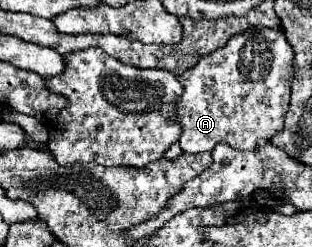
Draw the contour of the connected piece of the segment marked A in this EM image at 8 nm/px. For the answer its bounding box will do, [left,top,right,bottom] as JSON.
[175,27,293,153]

